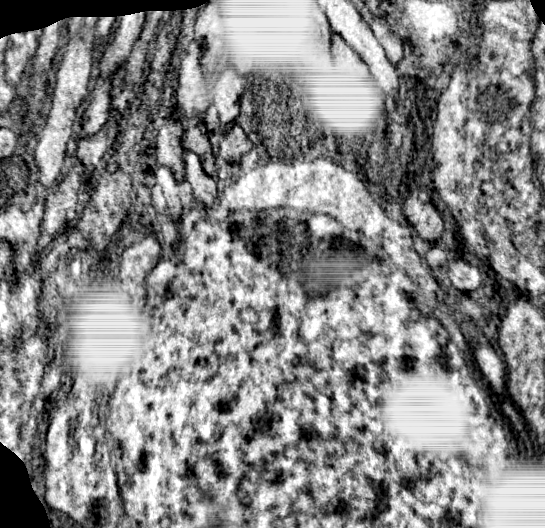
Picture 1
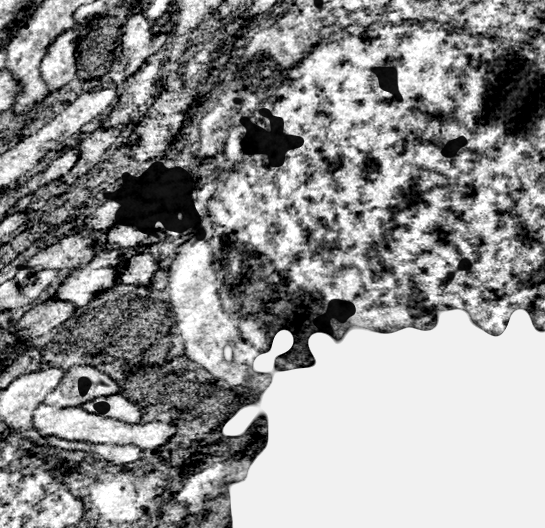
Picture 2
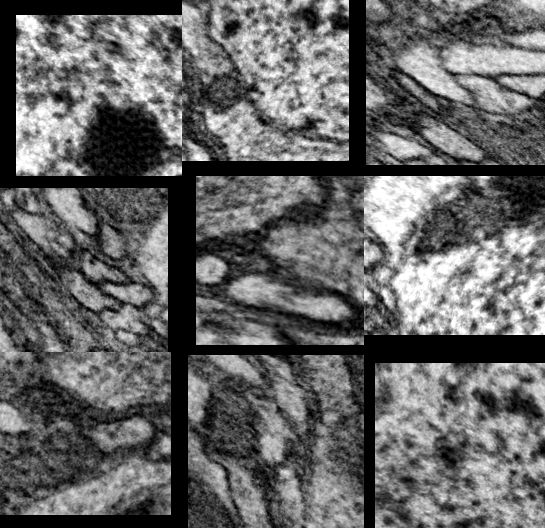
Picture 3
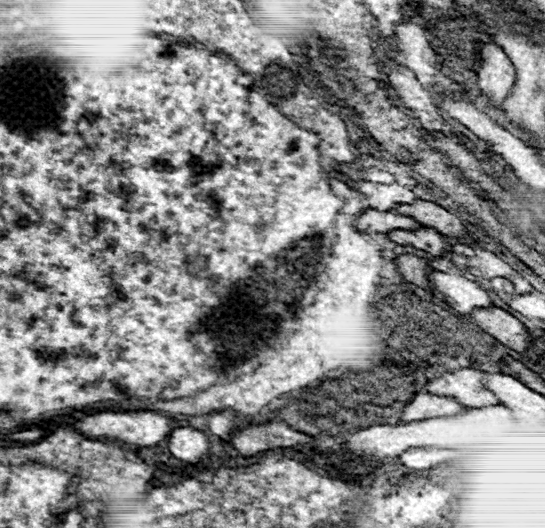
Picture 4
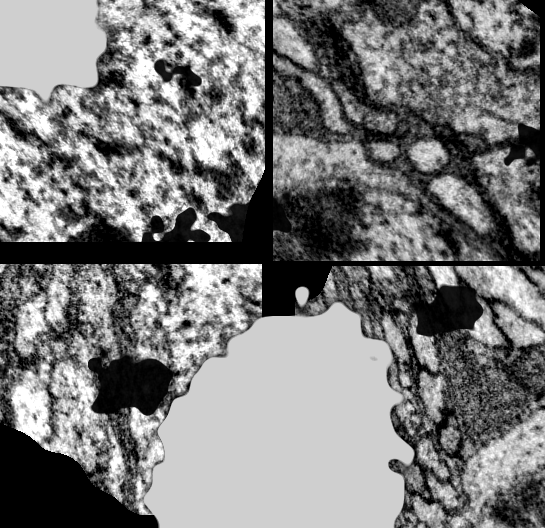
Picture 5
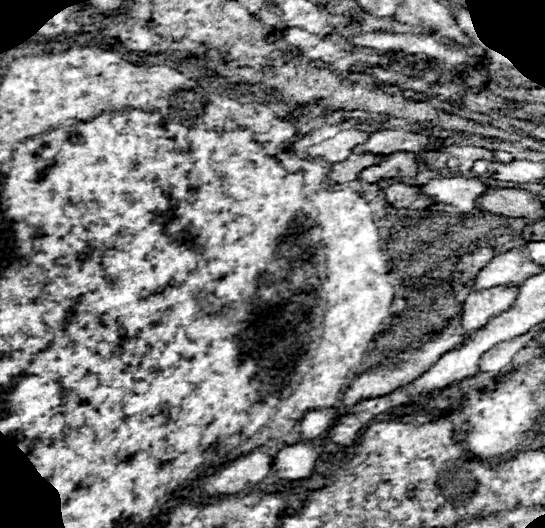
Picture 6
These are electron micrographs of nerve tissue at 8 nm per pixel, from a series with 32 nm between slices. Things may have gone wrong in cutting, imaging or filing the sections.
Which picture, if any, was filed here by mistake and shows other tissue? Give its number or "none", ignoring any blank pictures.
none

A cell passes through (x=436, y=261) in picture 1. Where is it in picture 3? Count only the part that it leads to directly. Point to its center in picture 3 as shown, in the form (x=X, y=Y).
(x=165, y=445)

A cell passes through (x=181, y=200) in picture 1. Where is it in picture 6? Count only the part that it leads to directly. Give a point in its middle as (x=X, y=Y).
(x=336, y=150)

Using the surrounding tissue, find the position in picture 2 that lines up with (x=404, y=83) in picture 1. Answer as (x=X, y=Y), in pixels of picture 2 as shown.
(x=162, y=449)

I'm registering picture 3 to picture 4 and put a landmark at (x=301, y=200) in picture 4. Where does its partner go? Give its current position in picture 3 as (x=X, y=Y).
(x=422, y=292)

